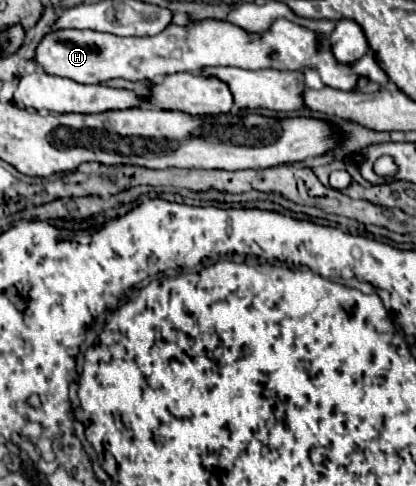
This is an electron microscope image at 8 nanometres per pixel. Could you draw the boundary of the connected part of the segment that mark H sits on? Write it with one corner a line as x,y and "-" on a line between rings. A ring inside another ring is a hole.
204,20
196,28
170,24
164,32
150,38
122,38
92,30
64,30
50,32
36,48
36,62
48,74
66,76
82,84
100,84
110,78
124,80
148,80
158,82
166,74
174,72
198,72
204,66
238,66
246,70
276,68
276,70
302,70
312,68
322,76
322,82
336,90
354,90
360,76
368,76
372,82
386,82
386,72
378,66
372,52
364,54
352,66
338,64
330,50
318,50
318,38
308,28
302,28
288,20
276,20
264,34
248,34
224,20

